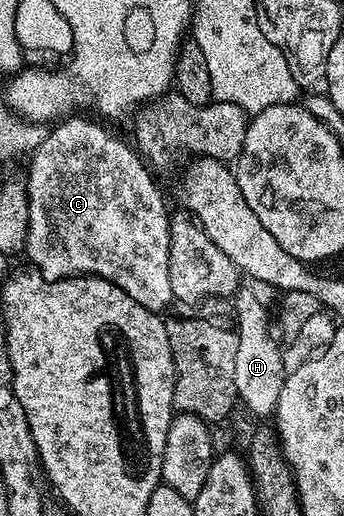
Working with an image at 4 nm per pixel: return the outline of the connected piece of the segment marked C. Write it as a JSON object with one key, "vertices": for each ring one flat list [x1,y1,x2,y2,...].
{"vertices":[[65,117,56,125,50,126,47,137,38,148,28,156,29,176,23,179,27,196,27,222,25,224,25,245,23,255,26,255,35,268,36,274,42,279,50,281,55,279,68,279,74,275,97,275,100,279,111,281,119,285,129,297,139,301,149,311,164,312,168,303,174,302,171,293,171,269,169,268,169,217,170,208,165,208,165,199,157,188,154,172,150,170,144,159,132,146,129,147,117,135,112,135,105,127,92,123,89,119,77,119,78,117]]}

